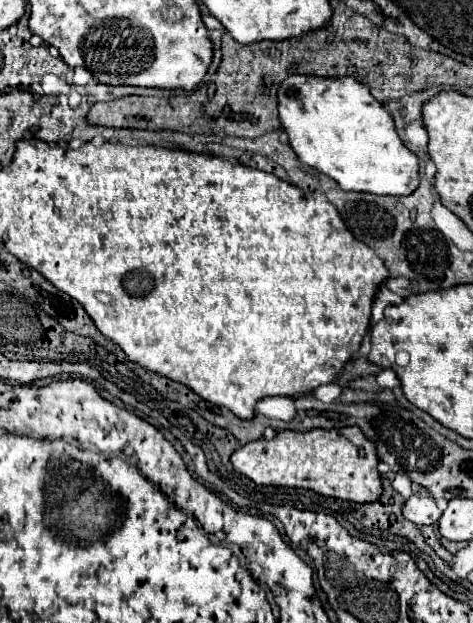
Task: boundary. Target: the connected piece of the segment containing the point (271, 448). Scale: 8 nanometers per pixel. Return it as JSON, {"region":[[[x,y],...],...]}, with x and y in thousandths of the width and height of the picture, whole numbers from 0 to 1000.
{"region":[[[748,684],[723,690],[660,687],[651,693],[592,690],[575,706],[545,703],[507,716],[486,742],[499,758],[550,780],[647,783],[681,796],[748,803],[761,809],[791,806],[808,793],[808,767],[795,754],[799,732],[791,729],[791,716],[782,716]]]}

